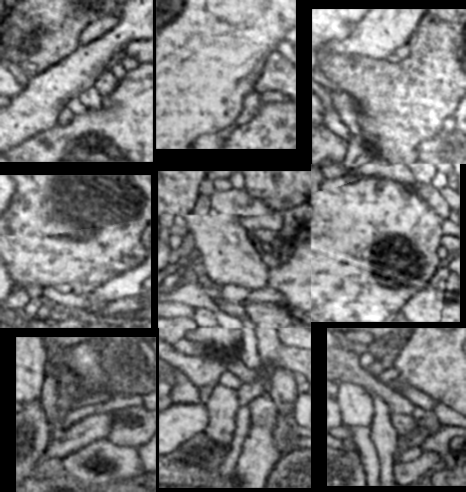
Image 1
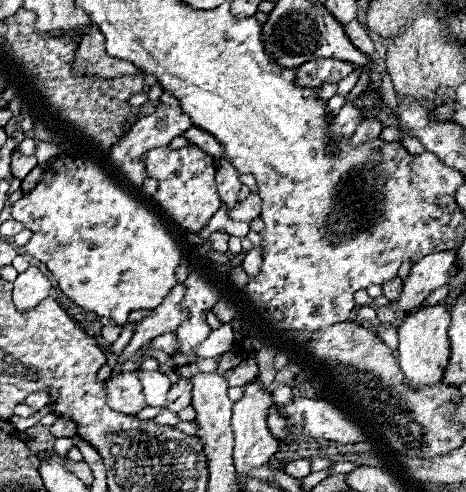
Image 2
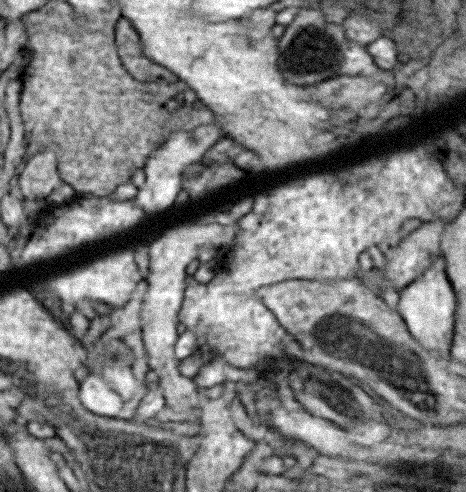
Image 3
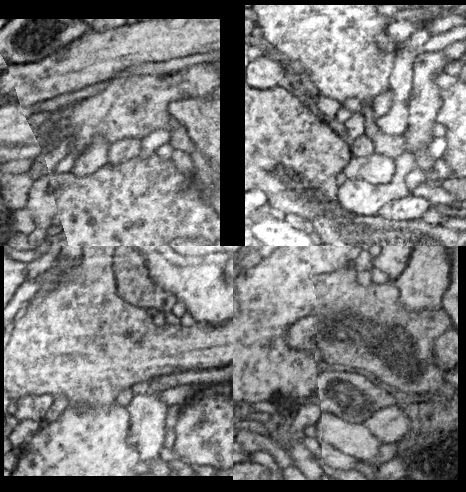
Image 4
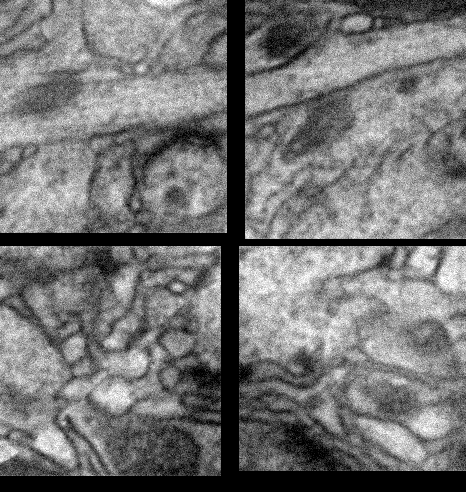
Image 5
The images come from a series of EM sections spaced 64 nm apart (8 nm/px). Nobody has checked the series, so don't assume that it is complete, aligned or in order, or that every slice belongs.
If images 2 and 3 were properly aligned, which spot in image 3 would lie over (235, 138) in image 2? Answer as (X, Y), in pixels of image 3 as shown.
(264, 148)

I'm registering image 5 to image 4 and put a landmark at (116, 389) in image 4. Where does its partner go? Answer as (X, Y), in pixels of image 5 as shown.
(86, 140)

